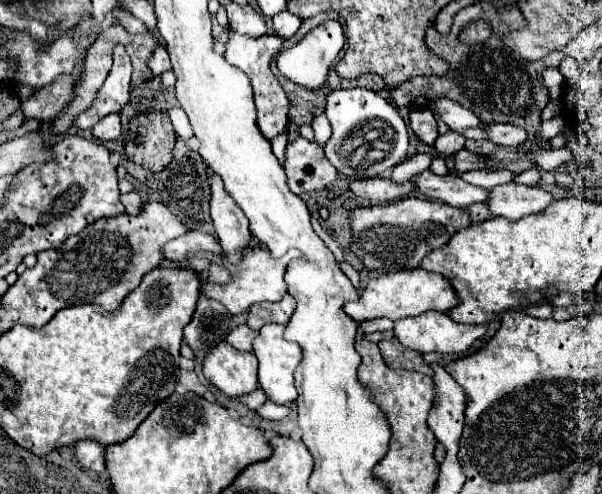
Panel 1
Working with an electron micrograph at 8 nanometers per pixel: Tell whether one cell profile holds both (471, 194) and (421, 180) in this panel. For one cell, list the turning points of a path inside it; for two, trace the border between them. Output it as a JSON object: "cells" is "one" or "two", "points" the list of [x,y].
{"cells":"one","points":[[451,193],[443,186]]}

